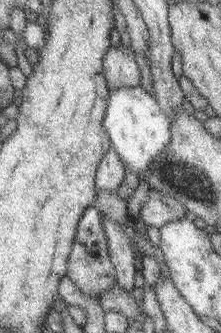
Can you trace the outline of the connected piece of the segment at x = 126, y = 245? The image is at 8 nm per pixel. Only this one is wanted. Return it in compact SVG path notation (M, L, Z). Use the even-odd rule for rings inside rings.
M108 216L102 217L103 229L105 230L108 243L110 260L117 271L117 284L127 292L135 288L135 275L139 273L135 267L137 253L132 247L130 239L124 232L124 227Z

